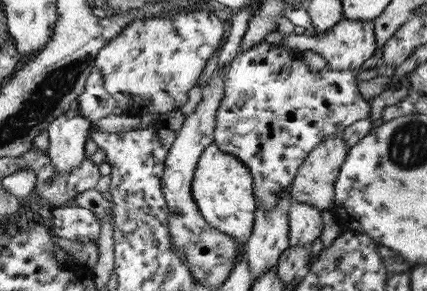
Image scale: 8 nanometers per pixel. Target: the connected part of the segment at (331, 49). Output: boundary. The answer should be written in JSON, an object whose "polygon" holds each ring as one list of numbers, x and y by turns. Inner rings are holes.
{"polygon":[[343,17,329,31,320,33,318,36,309,37,305,34,295,34,282,36,280,32,275,31,267,34,265,39,267,43,281,46,284,45,290,50,304,52,306,50,316,51,327,60,329,70,355,70,362,69,362,64,378,51,378,40,375,37,374,22,352,20]]}

